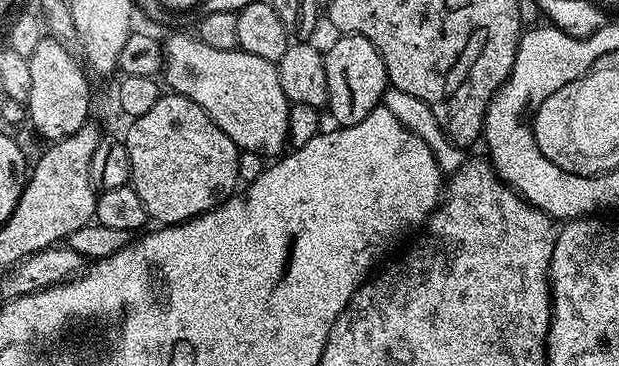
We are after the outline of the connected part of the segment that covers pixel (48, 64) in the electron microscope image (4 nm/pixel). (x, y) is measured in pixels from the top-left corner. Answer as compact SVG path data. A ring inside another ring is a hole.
M44 37L28 57L32 89L28 100L28 123L43 140L63 139L80 129L90 118L90 85L83 64L74 60L65 42Z

